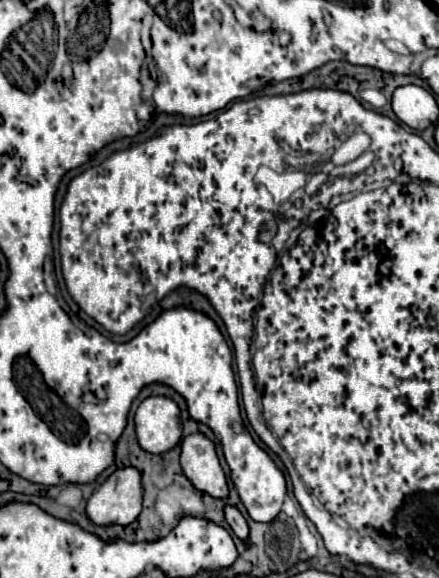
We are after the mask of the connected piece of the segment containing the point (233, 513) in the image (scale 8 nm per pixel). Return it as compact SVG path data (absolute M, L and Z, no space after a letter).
M230 505L224 507L224 513L226 513L226 521L228 521L230 529L234 531L234 535L236 535L240 541L248 541L250 529L248 529L248 523L246 523L246 519L242 517L242 513L240 513L236 507L230 507Z

